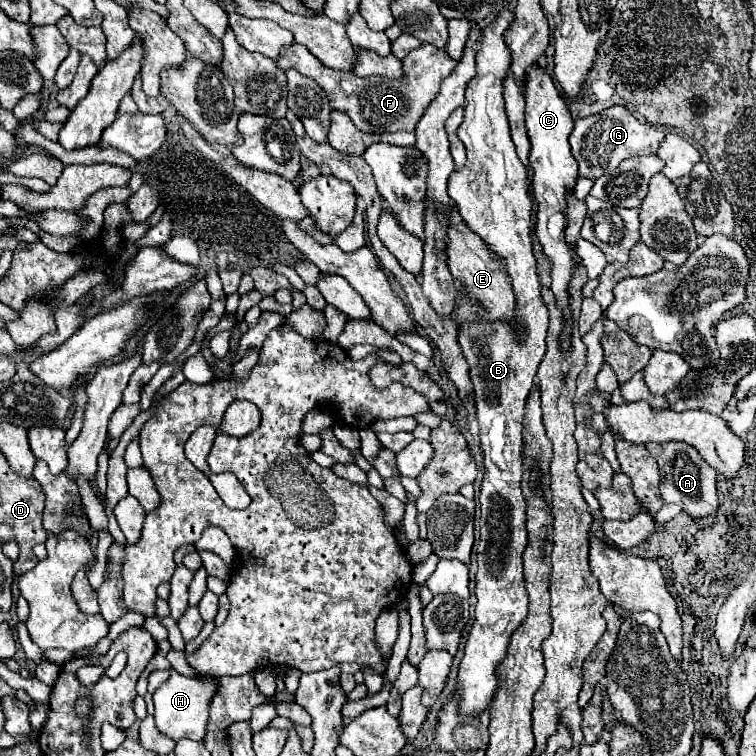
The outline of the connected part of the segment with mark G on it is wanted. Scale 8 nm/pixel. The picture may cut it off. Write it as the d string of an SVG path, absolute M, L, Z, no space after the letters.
M609 107L597 115L589 115L585 119L575 121L575 129L569 135L571 153L579 163L579 175L589 179L599 179L603 173L615 169L623 159L633 155L651 155L657 151L665 133L655 125L641 123L635 119L625 107Z

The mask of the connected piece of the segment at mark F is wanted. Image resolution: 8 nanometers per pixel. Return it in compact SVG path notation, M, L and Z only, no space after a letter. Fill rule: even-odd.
M293 43L289 47L283 47L279 53L279 59L275 61L279 69L287 71L289 67L297 69L305 77L311 77L321 85L321 89L327 93L327 99L331 103L331 109L349 113L353 125L357 125L363 133L395 133L395 131L415 131L419 119L423 117L429 103L437 97L441 81L453 73L455 61L435 45L423 43L417 49L413 49L403 59L403 79L385 79L385 77L367 77L367 85L363 77L357 77L353 71L337 71L323 65L317 57L313 57L307 47Z

